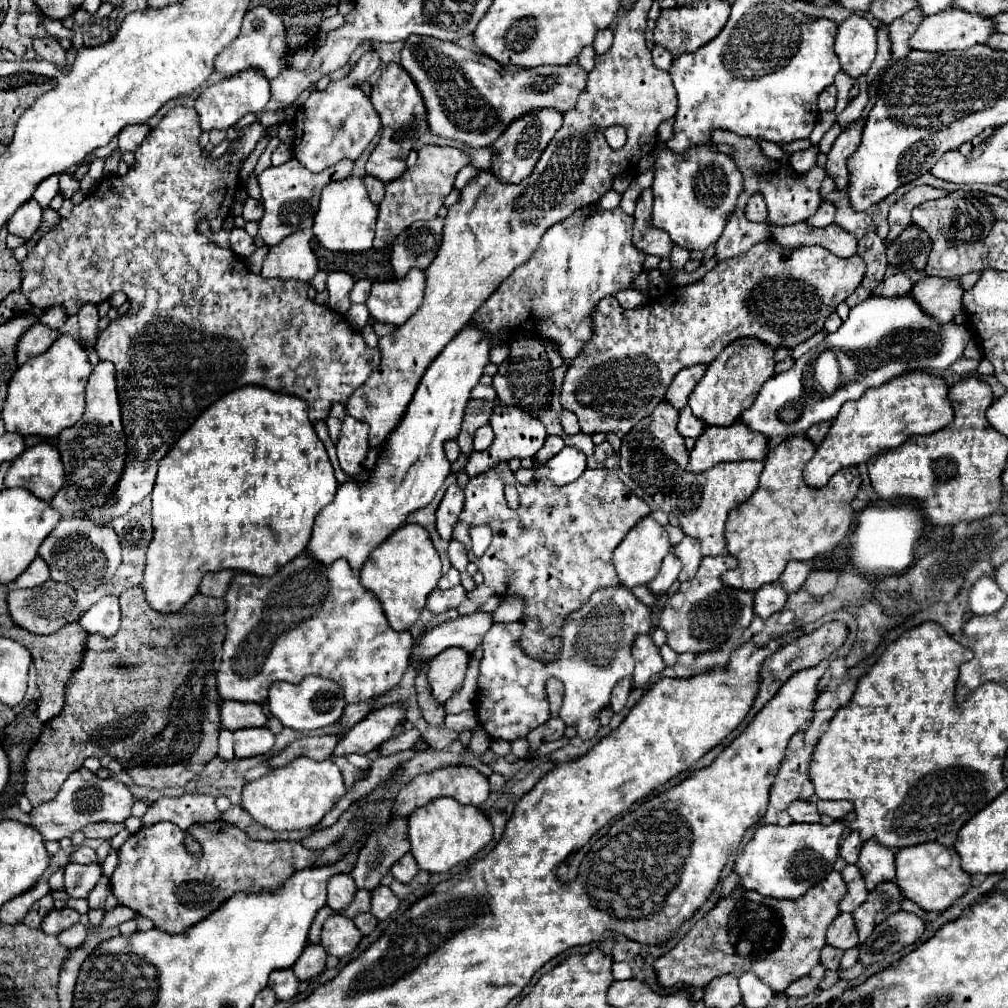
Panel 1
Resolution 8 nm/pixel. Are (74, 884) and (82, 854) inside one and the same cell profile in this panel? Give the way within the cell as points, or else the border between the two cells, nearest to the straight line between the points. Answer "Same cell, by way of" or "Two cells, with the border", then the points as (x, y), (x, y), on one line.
Two cells, with the border (69, 862), (73, 862), (76, 864), (80, 863), (85, 865), (98, 863)

